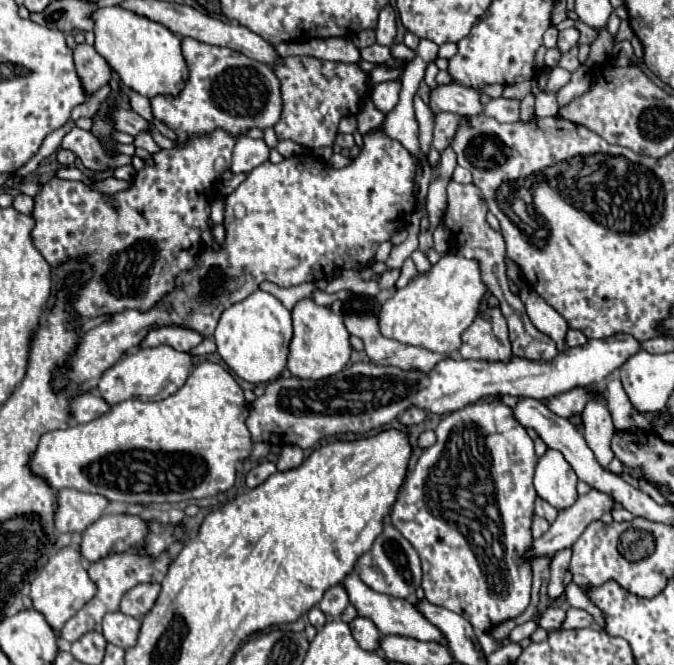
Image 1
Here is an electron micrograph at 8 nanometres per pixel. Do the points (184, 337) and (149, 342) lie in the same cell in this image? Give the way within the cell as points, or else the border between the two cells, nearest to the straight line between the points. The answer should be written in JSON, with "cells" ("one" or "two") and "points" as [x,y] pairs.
{"cells":"one","points":[[169,333]]}

